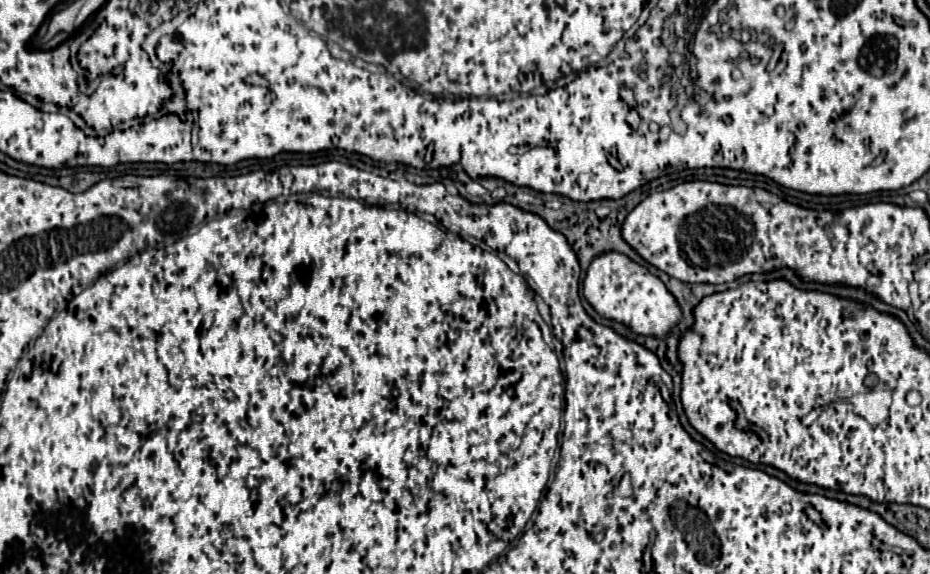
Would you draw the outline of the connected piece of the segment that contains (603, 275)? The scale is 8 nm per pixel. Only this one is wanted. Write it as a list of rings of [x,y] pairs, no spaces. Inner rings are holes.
[[[614,251],[604,253],[592,261],[584,279],[584,297],[604,319],[618,321],[634,333],[654,339],[666,339],[670,329],[682,321],[682,309],[666,285],[646,267]]]

